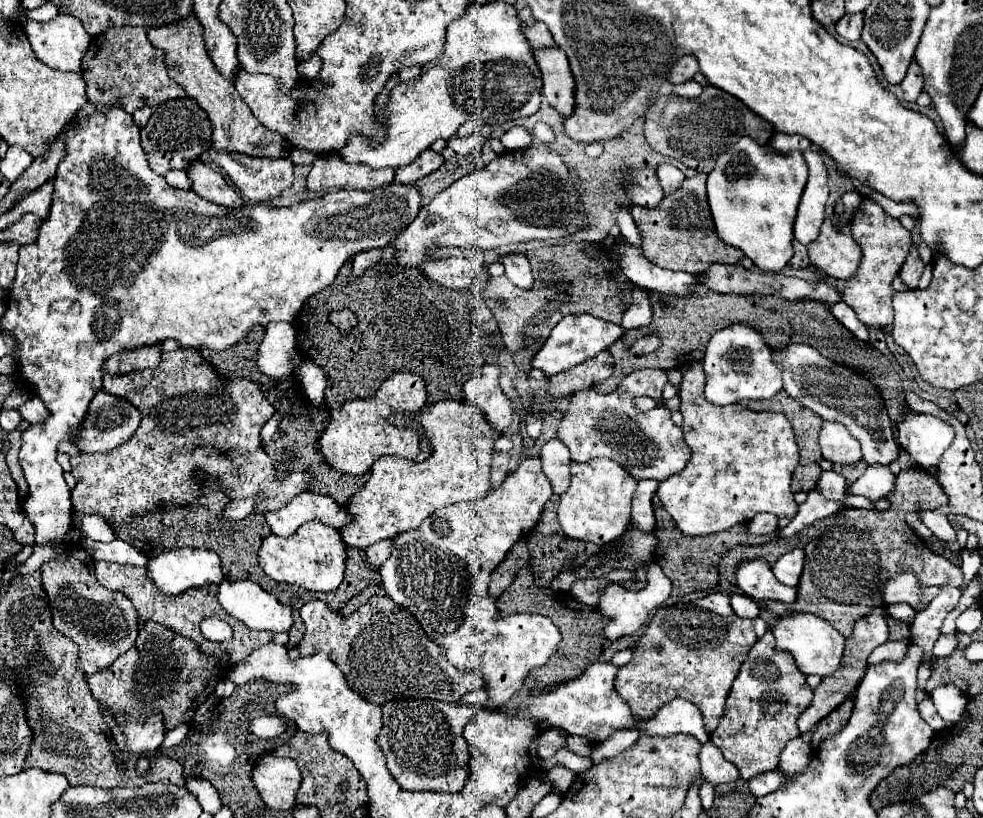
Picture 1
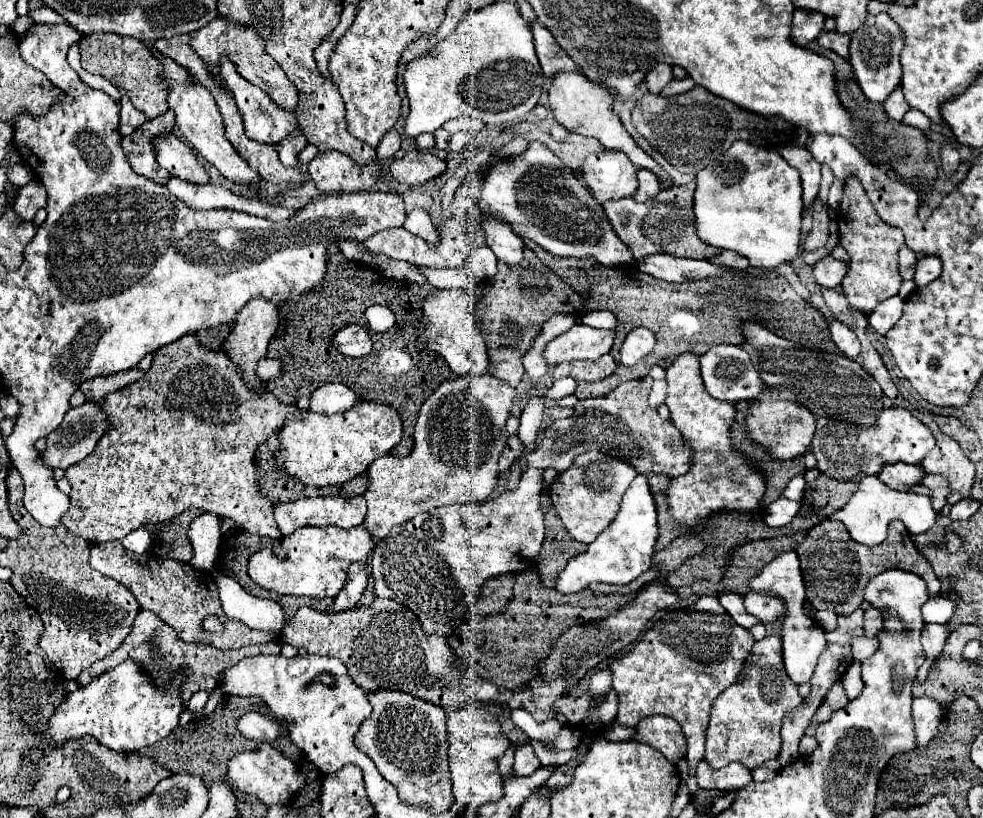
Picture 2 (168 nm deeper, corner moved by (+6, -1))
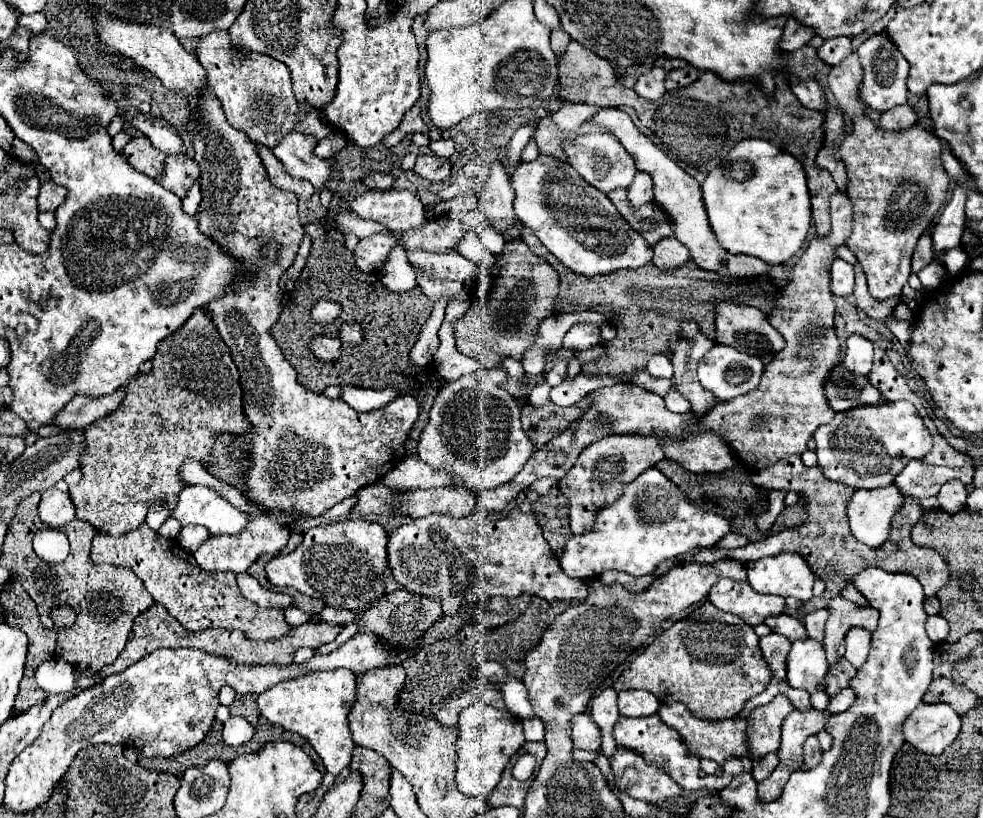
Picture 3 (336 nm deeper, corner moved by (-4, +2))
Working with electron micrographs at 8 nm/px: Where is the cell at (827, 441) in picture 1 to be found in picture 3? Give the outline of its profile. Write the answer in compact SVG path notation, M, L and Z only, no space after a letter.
M883 402L877 406L859 406L853 410L839 412L829 424L817 428L815 442L817 442L817 458L819 458L819 466L823 468L823 474L829 480L843 482L855 490L889 486L911 458L923 458L933 448L933 436L929 434L927 426L923 424L923 418L917 414L911 402Z

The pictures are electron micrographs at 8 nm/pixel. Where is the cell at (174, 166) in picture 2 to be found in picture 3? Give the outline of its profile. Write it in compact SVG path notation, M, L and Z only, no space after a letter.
M137 116L135 120L131 120L131 126L143 132L157 150L171 156L185 156L185 144L181 136L177 134L177 128L167 120L159 120L153 116Z

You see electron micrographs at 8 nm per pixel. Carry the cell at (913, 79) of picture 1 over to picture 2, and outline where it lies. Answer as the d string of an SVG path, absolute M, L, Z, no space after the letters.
M895 89L895 91L887 97L887 101L883 103L883 107L885 107L887 117L893 119L893 121L901 121L903 115L909 111L909 105L907 105L907 101L903 99L901 89Z

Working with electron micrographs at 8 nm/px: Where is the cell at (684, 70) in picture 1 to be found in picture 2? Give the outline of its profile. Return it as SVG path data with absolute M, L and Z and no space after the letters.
M659 63L655 65L647 75L645 75L645 83L647 83L647 91L649 93L661 93L661 89L673 79L671 75L671 65L667 63Z

